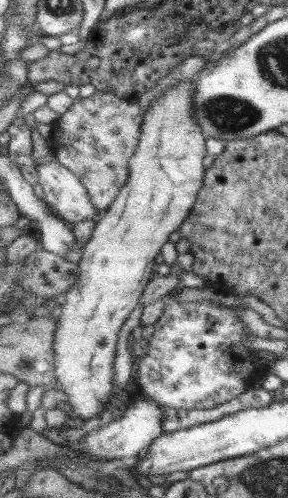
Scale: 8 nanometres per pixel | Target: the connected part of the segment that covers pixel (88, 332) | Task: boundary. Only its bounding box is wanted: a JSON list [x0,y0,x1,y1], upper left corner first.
[54,78,209,422]

